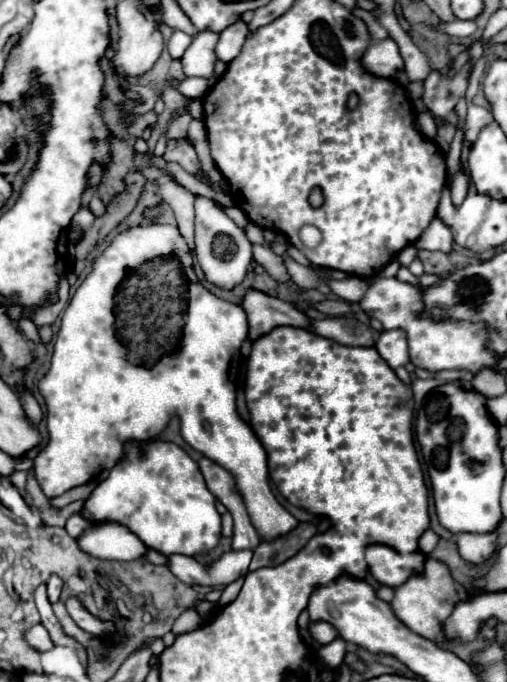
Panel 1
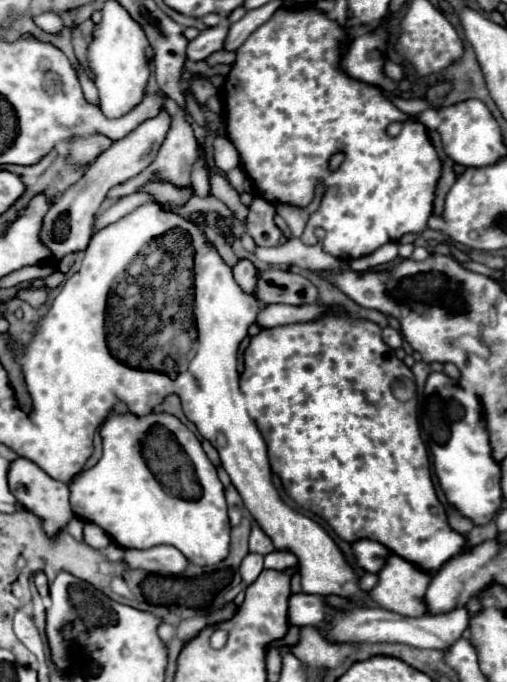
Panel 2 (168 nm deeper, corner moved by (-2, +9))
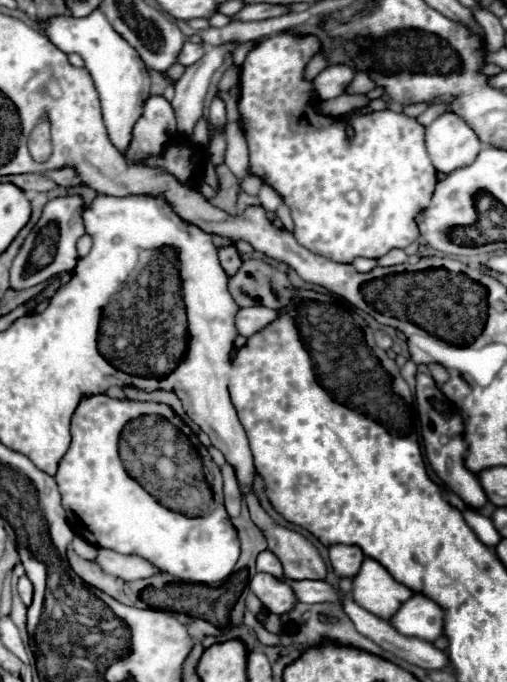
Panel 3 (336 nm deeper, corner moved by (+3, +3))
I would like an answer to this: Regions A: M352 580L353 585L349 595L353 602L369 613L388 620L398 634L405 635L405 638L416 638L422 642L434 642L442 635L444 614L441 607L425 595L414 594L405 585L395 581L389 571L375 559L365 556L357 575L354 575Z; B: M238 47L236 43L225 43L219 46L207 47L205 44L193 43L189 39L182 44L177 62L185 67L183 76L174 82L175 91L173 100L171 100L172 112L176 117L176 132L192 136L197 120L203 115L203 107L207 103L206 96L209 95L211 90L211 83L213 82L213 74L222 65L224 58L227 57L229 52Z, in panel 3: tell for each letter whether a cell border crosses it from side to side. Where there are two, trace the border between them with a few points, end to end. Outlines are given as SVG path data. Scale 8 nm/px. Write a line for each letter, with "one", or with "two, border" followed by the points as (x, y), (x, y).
A: two, border (413, 594), (399, 607), (388, 620)
B: two, border (206, 49), (197, 60), (185, 68)

